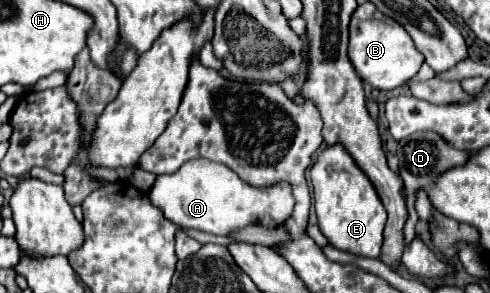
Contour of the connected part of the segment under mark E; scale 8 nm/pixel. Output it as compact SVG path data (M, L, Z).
M332 145L324 149L310 169L310 179L314 185L314 207L318 215L318 225L328 243L340 251L376 259L382 247L386 209L380 203L374 185L358 169L348 151L344 151L342 145Z

